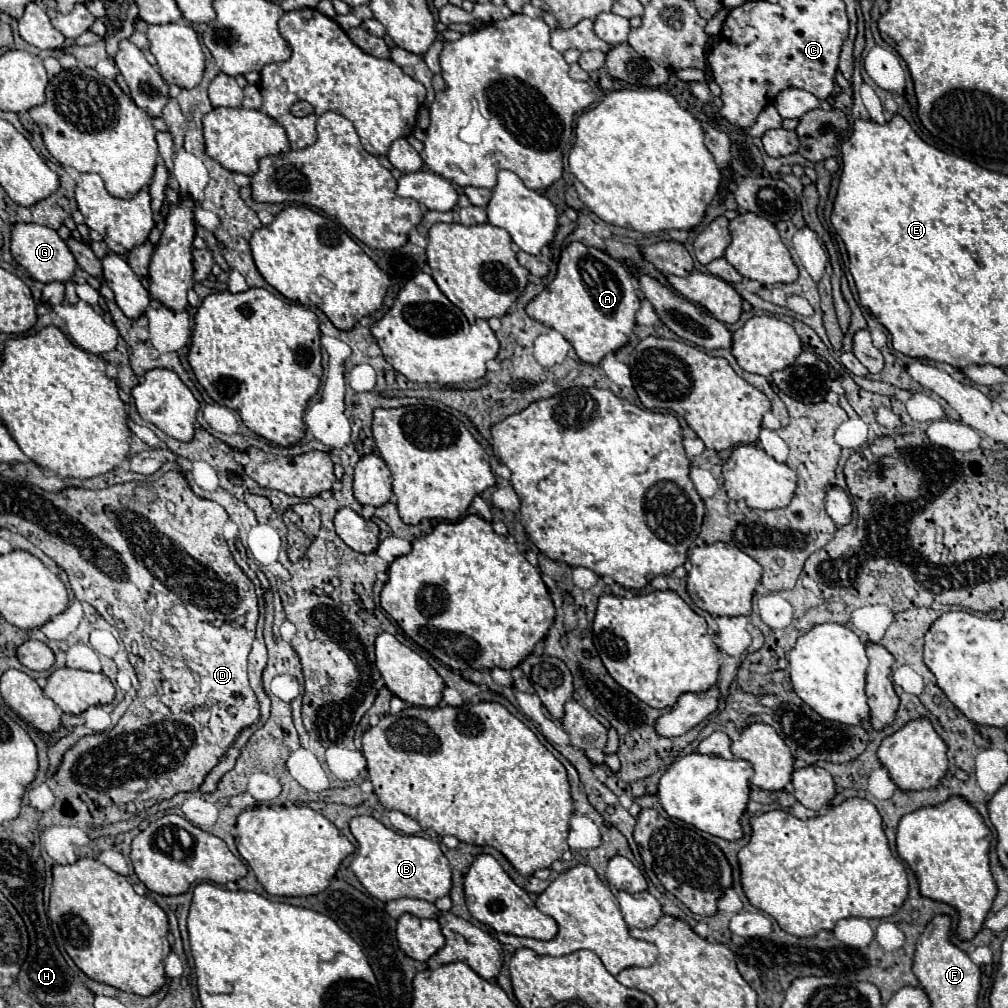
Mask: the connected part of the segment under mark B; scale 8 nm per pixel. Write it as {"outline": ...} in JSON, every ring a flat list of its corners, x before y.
{"outline":[[354,816,350,832,358,842,356,856,350,864,360,884,378,900,390,902,396,898,422,898,434,902,450,894,450,862,440,850,440,844,422,836,408,836,386,828,372,816]]}

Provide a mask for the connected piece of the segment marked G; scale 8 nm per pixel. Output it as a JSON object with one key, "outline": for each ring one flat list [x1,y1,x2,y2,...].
{"outline":[[18,222,12,228,12,246,10,252,14,256,14,260,32,272,32,276,38,282,68,282,76,270,76,260,72,256,72,252,68,250,66,242,58,236,56,230,48,228,48,226,40,226,40,224,24,224]]}

